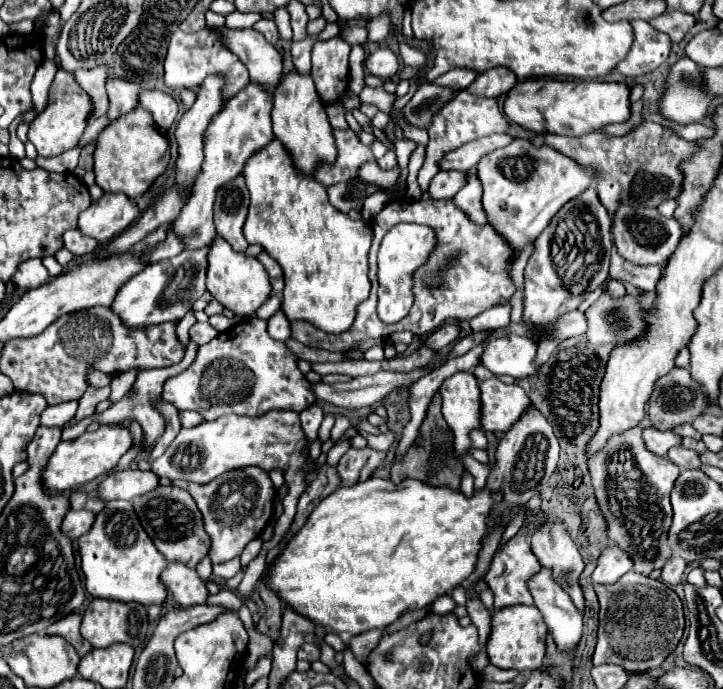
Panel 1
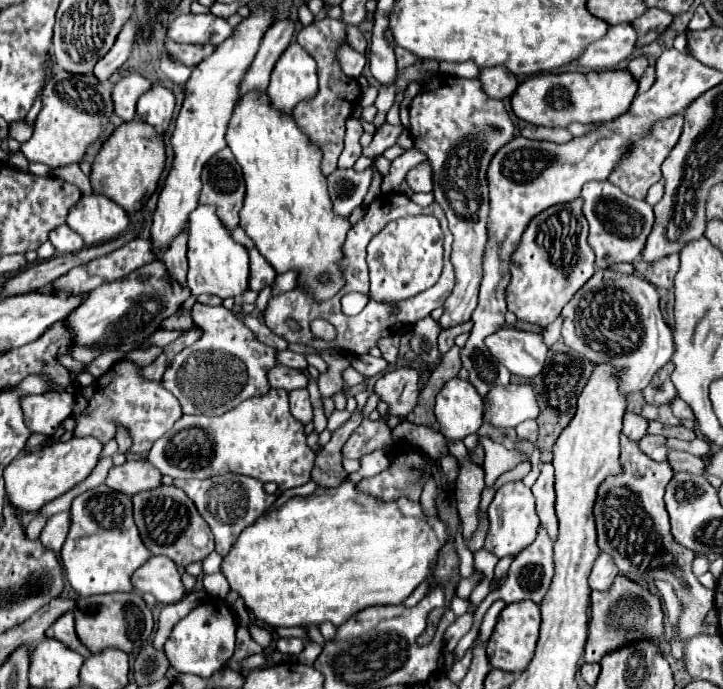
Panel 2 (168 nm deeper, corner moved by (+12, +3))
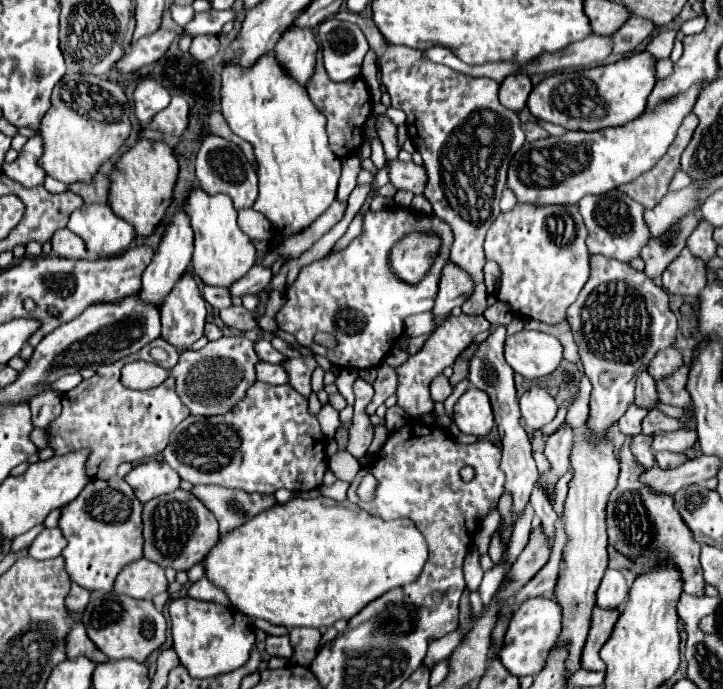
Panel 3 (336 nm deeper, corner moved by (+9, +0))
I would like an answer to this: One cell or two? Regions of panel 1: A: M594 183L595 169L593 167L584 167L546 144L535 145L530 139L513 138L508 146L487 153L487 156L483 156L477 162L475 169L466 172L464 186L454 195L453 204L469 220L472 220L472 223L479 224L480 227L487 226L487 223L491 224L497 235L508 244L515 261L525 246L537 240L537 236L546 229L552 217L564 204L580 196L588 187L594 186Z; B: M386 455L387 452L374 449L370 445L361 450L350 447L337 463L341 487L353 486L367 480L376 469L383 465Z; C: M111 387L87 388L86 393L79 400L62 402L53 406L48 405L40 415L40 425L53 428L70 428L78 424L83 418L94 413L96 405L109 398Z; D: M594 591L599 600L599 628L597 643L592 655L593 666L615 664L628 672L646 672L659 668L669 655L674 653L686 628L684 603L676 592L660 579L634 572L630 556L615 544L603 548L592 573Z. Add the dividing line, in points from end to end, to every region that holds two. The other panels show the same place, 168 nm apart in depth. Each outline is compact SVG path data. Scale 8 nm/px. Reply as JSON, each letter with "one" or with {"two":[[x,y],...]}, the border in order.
{"A":{"two":[[475,169],[477,178],[481,182],[481,203],[487,222]]},"B":"one","C":{"two":[[79,400],[73,416],[63,427]]},"D":{"two":[[632,570],[630,569],[613,583],[593,583]]}}

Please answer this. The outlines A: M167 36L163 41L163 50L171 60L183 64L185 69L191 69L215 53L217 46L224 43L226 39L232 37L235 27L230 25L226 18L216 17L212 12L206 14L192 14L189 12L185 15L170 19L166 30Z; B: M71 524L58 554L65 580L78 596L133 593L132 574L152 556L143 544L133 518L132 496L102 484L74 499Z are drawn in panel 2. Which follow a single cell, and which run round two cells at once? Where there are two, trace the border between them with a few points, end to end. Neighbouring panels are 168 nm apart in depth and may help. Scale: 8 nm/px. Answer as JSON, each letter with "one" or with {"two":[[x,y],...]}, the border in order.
{"A":{"two":[[166,37],[178,42],[209,42],[216,46]]},"B":"one"}

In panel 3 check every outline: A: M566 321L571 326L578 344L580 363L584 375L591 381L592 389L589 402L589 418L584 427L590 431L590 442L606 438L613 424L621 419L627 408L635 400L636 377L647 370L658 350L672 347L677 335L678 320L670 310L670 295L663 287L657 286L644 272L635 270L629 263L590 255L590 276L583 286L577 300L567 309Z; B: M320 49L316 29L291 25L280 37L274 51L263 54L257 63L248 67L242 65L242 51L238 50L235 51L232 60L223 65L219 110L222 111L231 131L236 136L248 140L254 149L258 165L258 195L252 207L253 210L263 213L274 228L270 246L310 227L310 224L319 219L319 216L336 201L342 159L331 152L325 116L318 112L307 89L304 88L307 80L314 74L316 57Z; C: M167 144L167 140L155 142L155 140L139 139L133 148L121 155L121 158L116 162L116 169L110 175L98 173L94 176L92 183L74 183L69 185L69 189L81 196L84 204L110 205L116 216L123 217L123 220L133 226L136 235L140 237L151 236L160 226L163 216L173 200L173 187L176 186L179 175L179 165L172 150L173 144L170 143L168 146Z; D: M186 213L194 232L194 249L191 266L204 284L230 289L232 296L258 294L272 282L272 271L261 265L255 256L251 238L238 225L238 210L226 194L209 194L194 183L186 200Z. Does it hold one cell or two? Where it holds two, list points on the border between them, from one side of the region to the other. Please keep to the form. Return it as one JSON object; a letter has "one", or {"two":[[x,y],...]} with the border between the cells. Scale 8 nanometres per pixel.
{"A":"one","B":{"two":[[274,51],[277,60],[284,69],[303,85]]},"C":{"two":[[110,175],[109,189],[108,203]]},"D":{"two":[[257,262],[245,275],[237,279],[230,288]]}}

